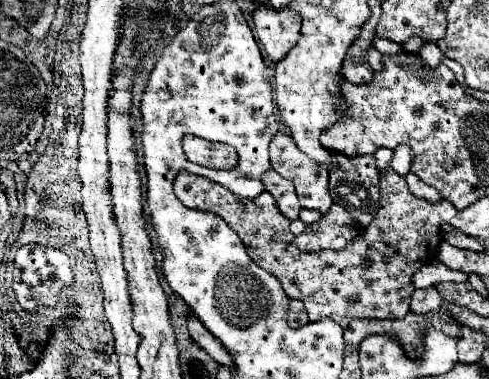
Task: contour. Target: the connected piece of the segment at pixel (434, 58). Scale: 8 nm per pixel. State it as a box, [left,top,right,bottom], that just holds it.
[419,42,443,66]

